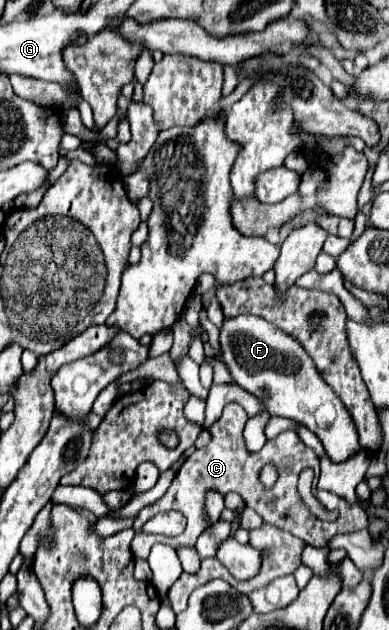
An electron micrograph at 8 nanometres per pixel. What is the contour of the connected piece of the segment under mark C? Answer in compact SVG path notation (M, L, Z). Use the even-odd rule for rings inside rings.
M237 402L225 404L221 418L209 426L211 444L195 450L183 462L183 466L177 472L177 476L173 478L173 484L169 486L167 494L161 500L157 500L153 506L143 508L139 512L135 524L141 524L141 528L143 528L143 524L149 518L153 518L155 514L177 510L187 518L187 528L181 536L171 538L169 544L173 548L195 546L201 532L205 532L205 528L209 526L209 518L203 508L203 496L209 490L216 490L223 496L233 490L239 490L239 496L245 500L245 504L249 508L253 508L267 524L273 524L281 530L291 532L293 536L301 538L309 546L327 546L327 542L339 532L355 532L355 530L363 530L369 526L367 512L363 508L347 504L345 500L339 502L339 508L337 508L339 520L337 522L317 520L311 514L311 510L303 504L301 496L297 494L297 478L299 478L301 470L305 470L305 468L313 468L315 478L317 478L319 476L319 456L311 448L307 448L293 430L285 430L277 438L267 440L267 444L263 446L263 450L259 454L247 454L247 450L243 448L243 438L241 438L245 422L247 422L247 414L241 408L241 404L237 404ZM269 462L277 468L277 482L271 488L263 488L263 484L259 482L259 476L261 476L261 468Z

